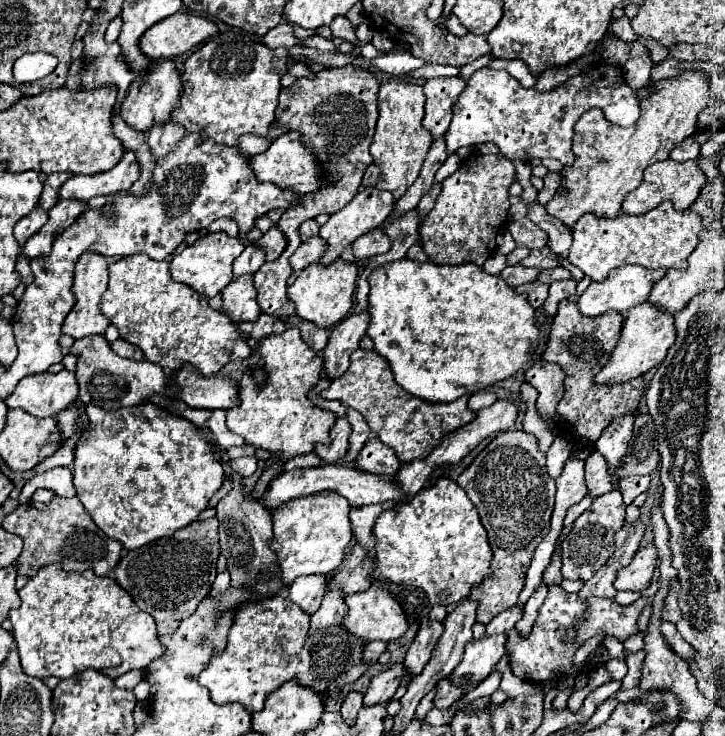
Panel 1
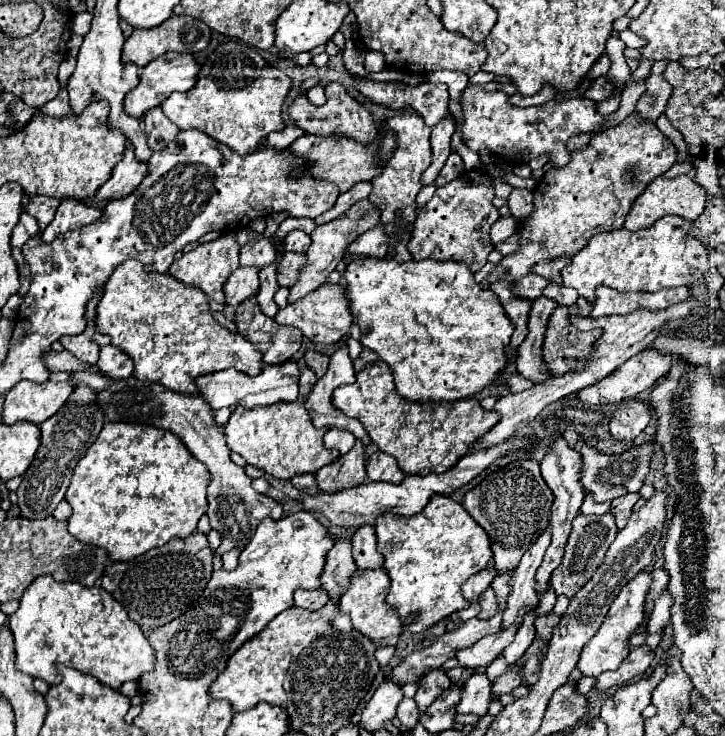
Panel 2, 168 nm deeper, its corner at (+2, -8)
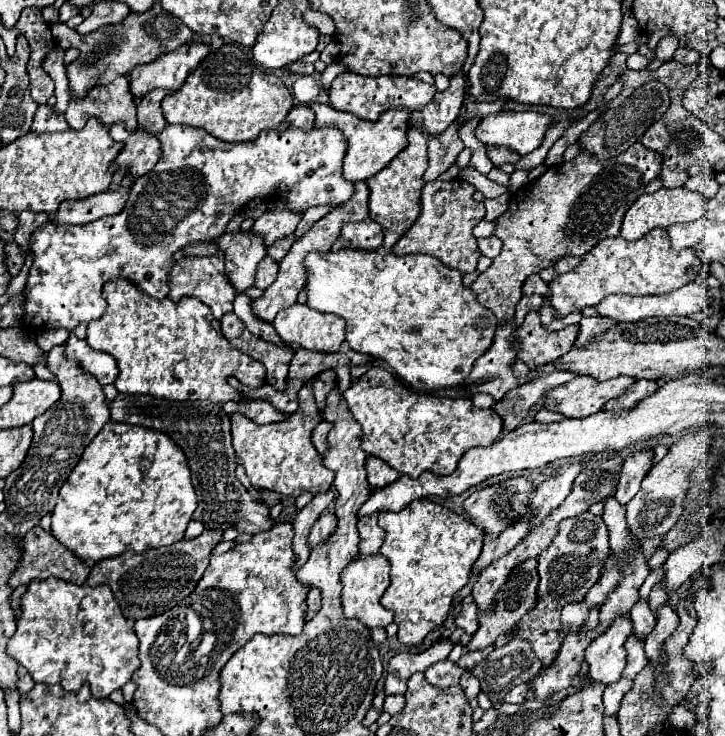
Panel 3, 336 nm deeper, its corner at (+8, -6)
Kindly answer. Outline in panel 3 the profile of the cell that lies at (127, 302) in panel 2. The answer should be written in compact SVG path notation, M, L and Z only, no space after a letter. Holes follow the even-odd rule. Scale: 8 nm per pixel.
M126 278L110 280L104 284L104 300L108 302L104 314L88 324L86 342L98 350L116 358L120 374L114 382L116 390L122 394L148 394L152 398L164 400L212 400L212 402L242 402L242 392L228 386L228 378L234 376L240 384L256 388L266 382L266 370L260 362L252 360L248 354L236 350L220 332L220 322L212 318L212 312L198 298L182 298L174 304L170 298L156 300L142 294Z

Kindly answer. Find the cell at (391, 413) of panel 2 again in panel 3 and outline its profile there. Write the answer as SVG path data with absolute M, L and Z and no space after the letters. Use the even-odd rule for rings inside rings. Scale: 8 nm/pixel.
M372 366L362 378L362 382L352 384L350 390L344 392L344 400L348 402L348 410L354 420L362 428L362 444L360 448L368 456L376 456L384 460L388 466L398 470L400 474L408 474L410 478L418 478L422 472L430 470L438 476L448 476L456 470L462 454L474 446L492 446L502 438L502 418L492 410L480 410L472 404L470 398L436 398L428 394L418 394L408 390L404 384L396 380L392 372L382 366Z

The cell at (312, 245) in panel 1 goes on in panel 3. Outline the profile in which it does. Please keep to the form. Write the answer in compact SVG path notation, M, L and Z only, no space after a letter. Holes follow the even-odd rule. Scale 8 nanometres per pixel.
M264 258L258 268L256 268L256 280L254 280L254 286L264 290L268 288L274 280L276 280L276 274L278 274L278 264L272 260L272 258Z

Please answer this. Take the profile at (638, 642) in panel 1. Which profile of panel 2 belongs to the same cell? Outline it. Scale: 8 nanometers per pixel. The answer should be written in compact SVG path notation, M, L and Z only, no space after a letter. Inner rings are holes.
M668 590L656 600L656 606L654 606L654 612L650 616L650 622L648 622L648 634L656 634L656 632L662 632L668 624L670 624L670 606L672 606L672 598L668 594Z

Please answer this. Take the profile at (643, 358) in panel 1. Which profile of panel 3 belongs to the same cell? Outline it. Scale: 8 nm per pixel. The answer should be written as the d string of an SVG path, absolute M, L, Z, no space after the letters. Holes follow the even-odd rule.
M578 376L564 386L552 388L544 398L544 408L550 412L558 412L566 418L584 418L602 410L602 406L624 394L628 386L636 380L630 376L618 376L606 382L596 382L586 376Z

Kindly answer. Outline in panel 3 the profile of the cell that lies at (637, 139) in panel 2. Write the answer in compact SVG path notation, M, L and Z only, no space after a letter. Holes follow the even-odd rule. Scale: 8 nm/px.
M640 142L624 154L596 162L590 154L578 154L570 162L550 166L538 180L524 184L510 194L508 210L498 216L494 236L502 240L502 252L492 260L492 266L482 272L470 286L478 301L498 318L498 324L508 324L514 318L514 308L522 298L522 284L530 274L550 268L564 256L584 256L600 240L620 234L620 222L626 210L636 202L650 180L660 174L662 156L646 150Z

